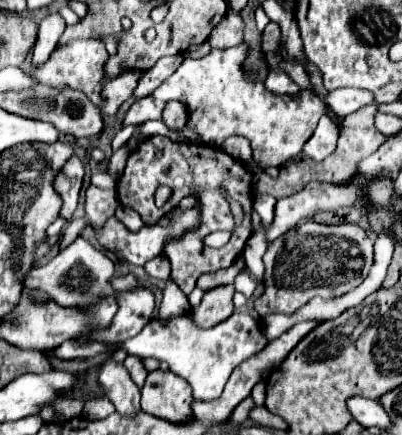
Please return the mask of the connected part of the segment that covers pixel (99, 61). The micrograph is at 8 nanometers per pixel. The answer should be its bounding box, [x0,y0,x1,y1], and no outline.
[31,40,109,110]

